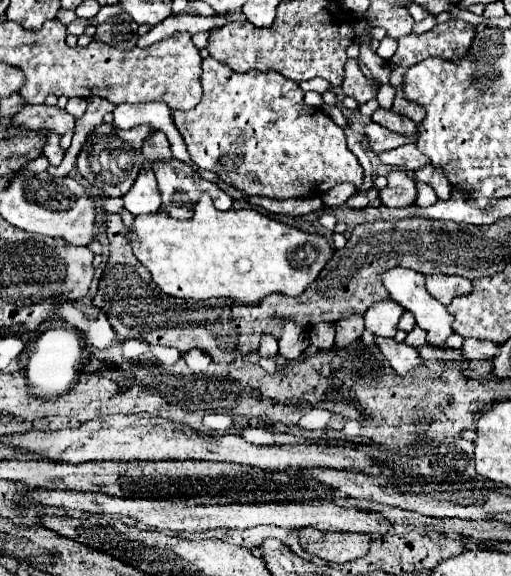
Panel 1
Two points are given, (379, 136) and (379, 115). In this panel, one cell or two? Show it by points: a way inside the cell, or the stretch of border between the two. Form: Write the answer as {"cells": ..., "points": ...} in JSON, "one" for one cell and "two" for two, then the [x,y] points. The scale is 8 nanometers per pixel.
{"cells":"two","points":[[372,120],[390,131],[399,133],[401,136],[414,136],[418,133]]}

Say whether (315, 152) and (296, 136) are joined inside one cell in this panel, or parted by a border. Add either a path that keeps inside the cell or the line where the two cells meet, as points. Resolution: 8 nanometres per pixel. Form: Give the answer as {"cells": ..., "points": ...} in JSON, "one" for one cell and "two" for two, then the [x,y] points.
{"cells":"one","points":[[309,142]]}

